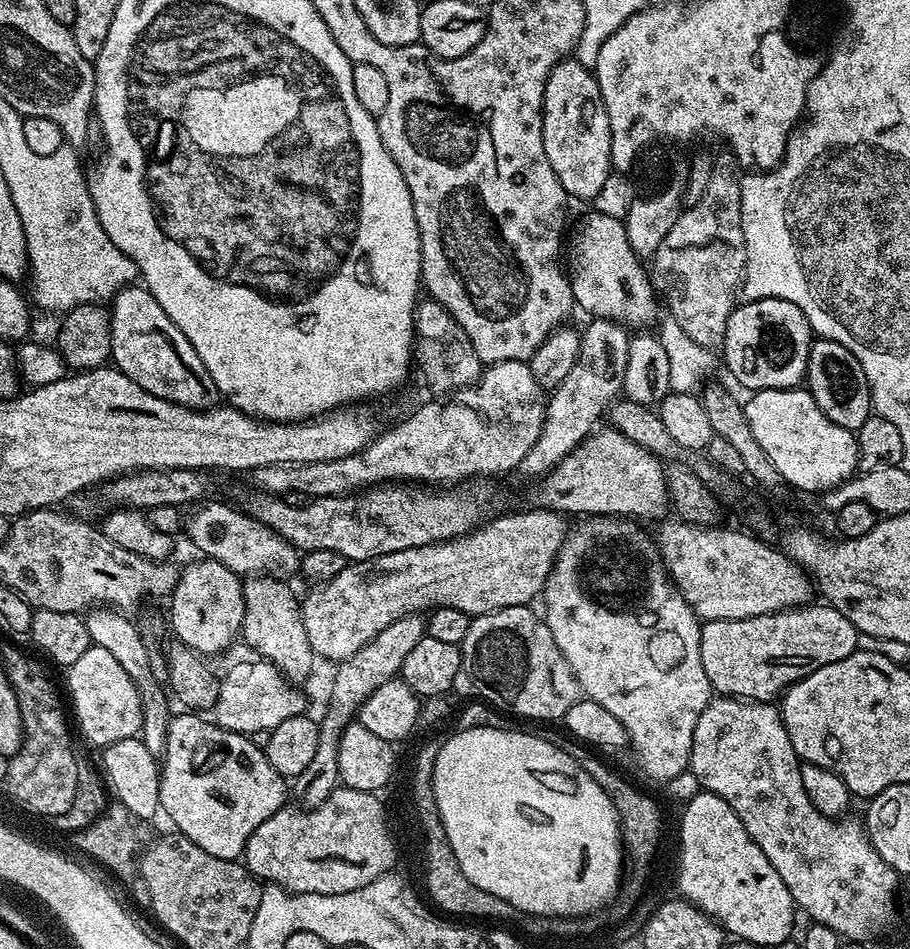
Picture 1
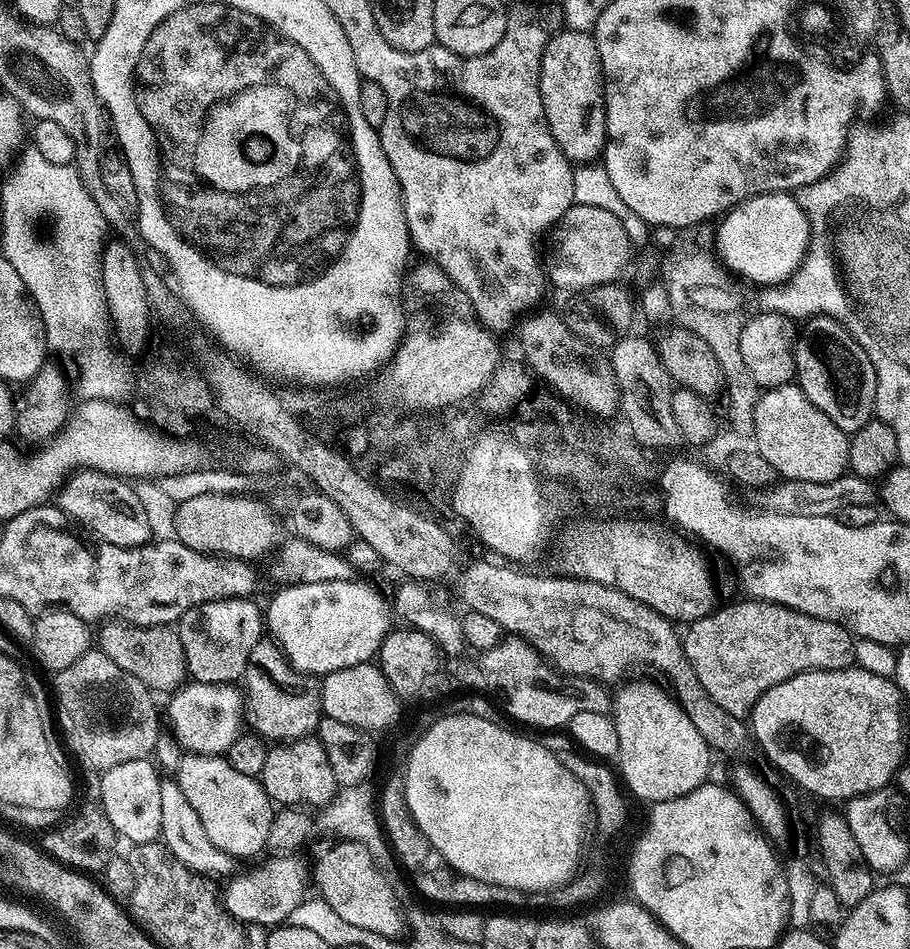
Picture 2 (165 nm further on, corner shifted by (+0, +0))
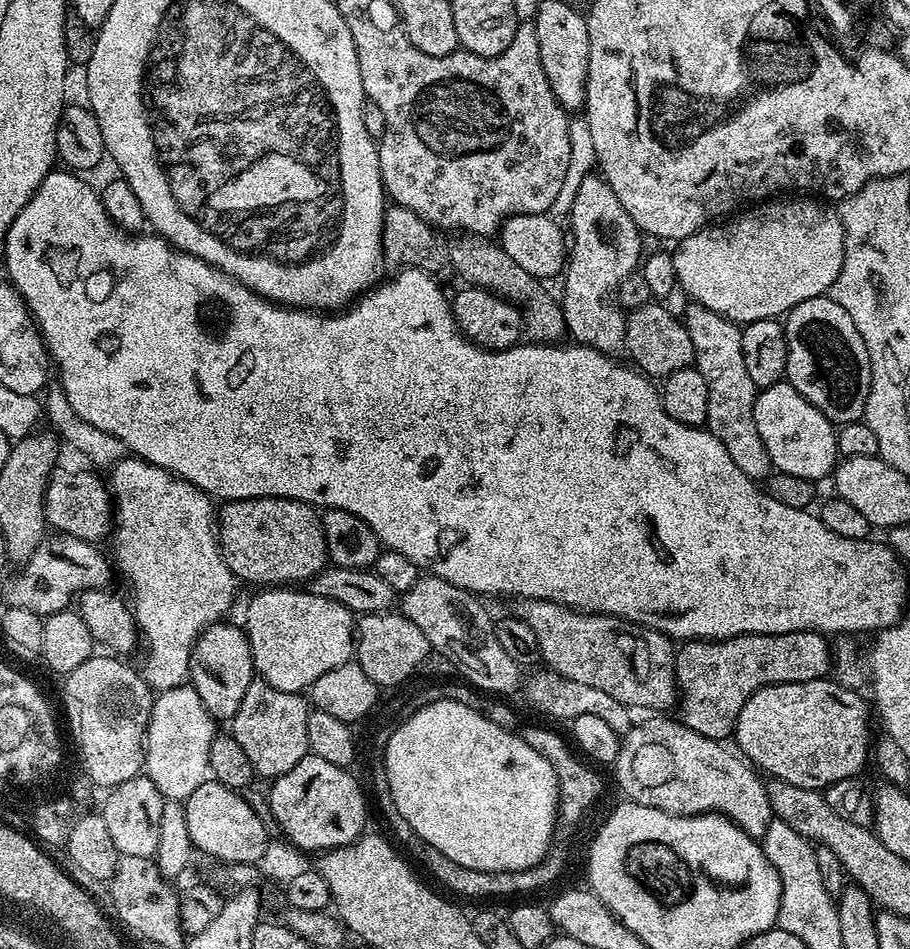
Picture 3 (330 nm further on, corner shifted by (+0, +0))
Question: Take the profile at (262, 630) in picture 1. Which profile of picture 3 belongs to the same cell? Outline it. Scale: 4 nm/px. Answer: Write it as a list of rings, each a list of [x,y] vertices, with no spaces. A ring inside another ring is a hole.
[[[253,679],[242,697],[238,714],[230,721],[230,734],[246,750],[250,766],[257,777],[275,778],[294,770],[304,756],[309,755],[308,713],[310,704],[301,693],[279,692],[265,680]]]

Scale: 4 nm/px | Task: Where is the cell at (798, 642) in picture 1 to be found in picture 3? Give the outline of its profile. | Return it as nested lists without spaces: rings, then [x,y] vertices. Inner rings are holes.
[[[750,632],[747,636],[732,636],[728,640],[689,640],[681,648],[684,649],[676,652],[676,686],[680,695],[678,720],[690,730],[717,742],[723,741],[723,736],[733,735],[738,714],[742,714],[742,706],[746,706],[748,699],[759,688],[765,688],[767,684],[823,680],[833,667],[833,649],[830,647],[829,637],[822,632]]]

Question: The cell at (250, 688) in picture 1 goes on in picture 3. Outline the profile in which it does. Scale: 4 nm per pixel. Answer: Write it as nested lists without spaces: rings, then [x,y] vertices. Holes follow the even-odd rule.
[[[190,686],[165,688],[152,701],[144,768],[165,801],[185,801],[209,771],[212,743],[218,734],[217,721],[202,706],[202,698]]]

